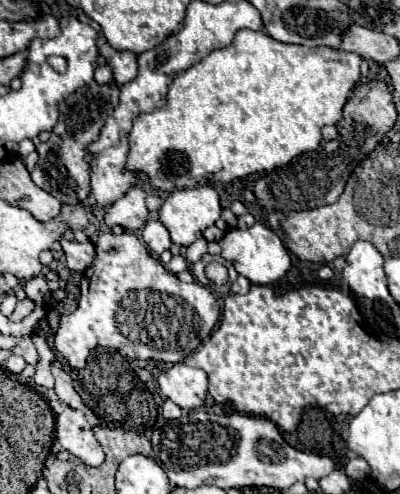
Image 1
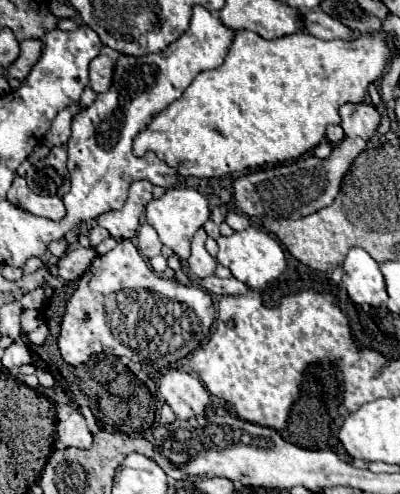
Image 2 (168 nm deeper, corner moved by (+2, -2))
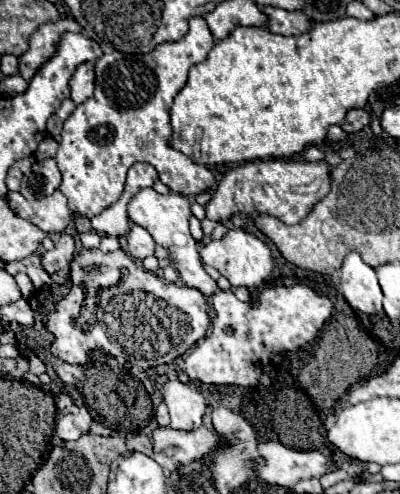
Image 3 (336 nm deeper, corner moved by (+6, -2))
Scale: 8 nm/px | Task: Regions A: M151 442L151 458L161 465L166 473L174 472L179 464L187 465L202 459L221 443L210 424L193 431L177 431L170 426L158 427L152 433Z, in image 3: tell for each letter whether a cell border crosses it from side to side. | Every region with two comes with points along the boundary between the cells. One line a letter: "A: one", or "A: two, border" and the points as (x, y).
A: one

